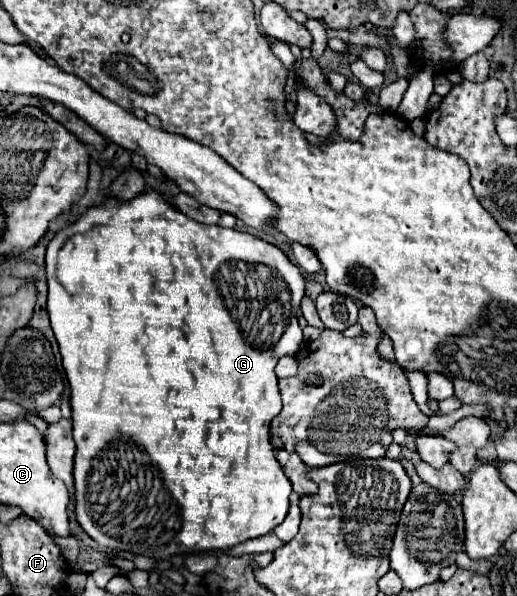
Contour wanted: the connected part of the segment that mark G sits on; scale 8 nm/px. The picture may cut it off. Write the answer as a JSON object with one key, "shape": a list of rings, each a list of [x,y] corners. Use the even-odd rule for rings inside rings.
{"shape":[[[141,193],[129,203],[119,203],[117,199],[107,199],[99,207],[91,207],[77,223],[59,231],[47,247],[47,281],[49,281],[49,319],[59,343],[63,357],[63,369],[71,389],[71,419],[73,419],[73,439],[77,443],[75,453],[75,519],[83,531],[95,539],[101,547],[129,551],[133,555],[145,555],[151,559],[167,559],[173,555],[199,553],[199,551],[227,551],[237,543],[271,533],[279,523],[283,523],[289,509],[291,483],[281,471],[275,459],[275,449],[269,441],[269,423],[281,413],[281,397],[277,391],[275,365],[279,357],[293,355],[303,343],[303,331],[297,325],[297,309],[305,295],[305,277],[295,263],[275,245],[253,237],[249,233],[239,233],[235,229],[225,229],[219,225],[199,225],[193,219],[185,219],[179,211],[173,211],[169,203],[157,193]],[[225,261],[255,261],[275,269],[287,283],[291,293],[289,311],[281,309],[279,333],[273,329],[273,339],[265,341],[265,347],[257,347],[263,341],[247,341],[239,325],[231,319],[227,307],[223,305],[213,275],[217,267]]]}

